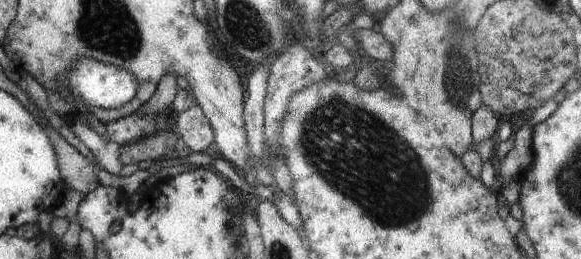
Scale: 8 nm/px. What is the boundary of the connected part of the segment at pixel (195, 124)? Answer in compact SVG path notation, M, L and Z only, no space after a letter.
M195 103L191 109L186 112L176 114L175 134L194 152L202 156L203 150L214 141L214 133L203 110Z

